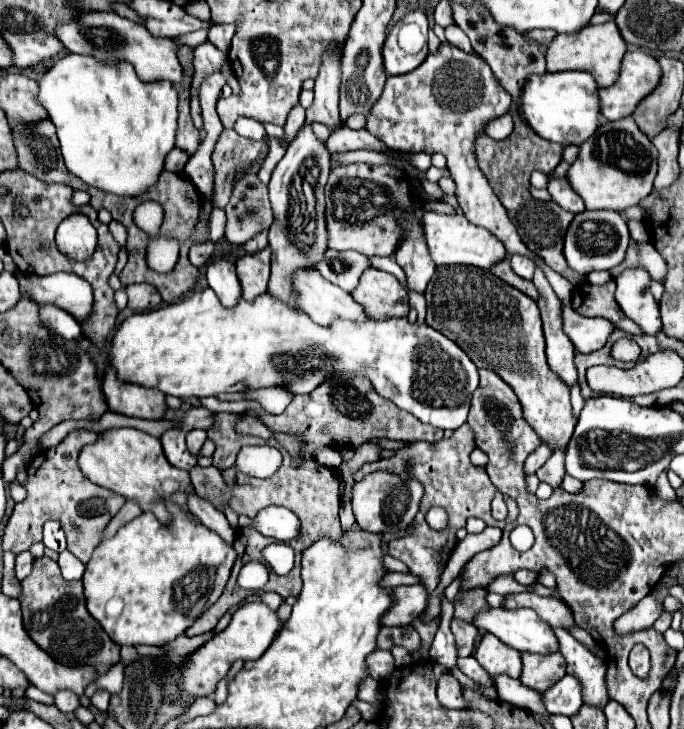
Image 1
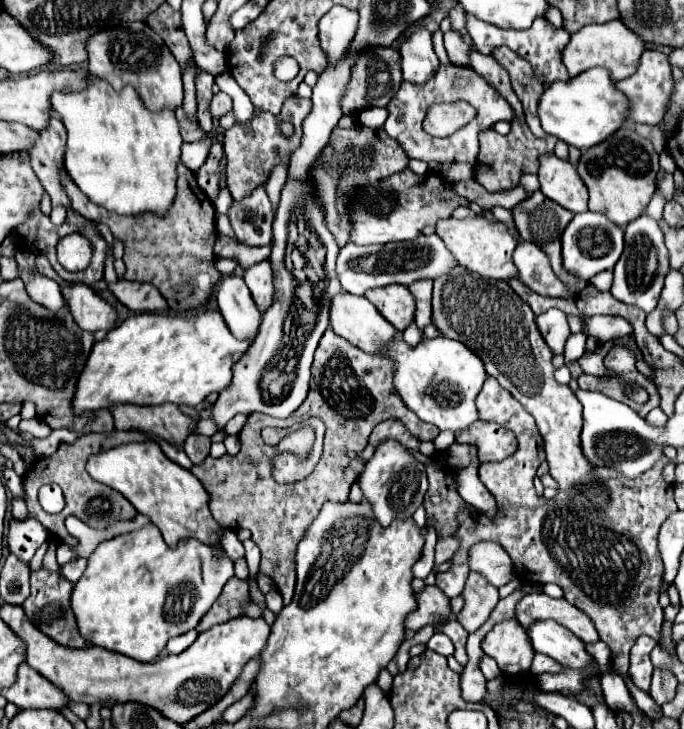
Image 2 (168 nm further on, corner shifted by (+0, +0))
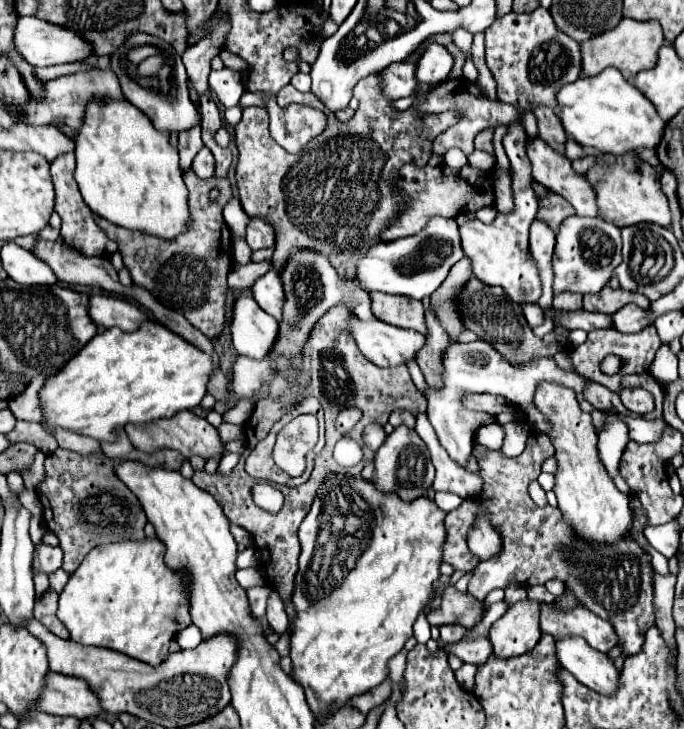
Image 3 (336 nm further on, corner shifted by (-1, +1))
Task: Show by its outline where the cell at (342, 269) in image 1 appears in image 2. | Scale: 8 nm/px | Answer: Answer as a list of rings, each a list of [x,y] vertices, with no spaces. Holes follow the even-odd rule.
[[[435,232],[429,236],[419,236],[415,242],[389,242],[375,246],[357,246],[347,244],[341,248],[337,258],[337,274],[341,286],[357,296],[363,296],[371,288],[381,288],[389,284],[411,286],[417,280],[435,280],[449,274],[457,266],[457,260],[447,250],[441,236]]]

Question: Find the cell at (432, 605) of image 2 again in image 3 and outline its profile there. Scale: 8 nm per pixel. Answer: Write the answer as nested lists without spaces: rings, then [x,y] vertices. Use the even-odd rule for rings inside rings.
[[[448,585],[440,595],[440,607],[428,611],[430,625],[446,625],[458,623],[466,629],[472,629],[484,617],[484,603],[474,599],[468,593],[458,593],[452,585]]]

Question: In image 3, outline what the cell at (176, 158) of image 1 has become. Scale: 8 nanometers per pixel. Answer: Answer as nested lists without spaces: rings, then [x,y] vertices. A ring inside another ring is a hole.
[[[202,147],[202,149],[196,153],[196,157],[194,157],[194,161],[192,161],[192,169],[194,169],[194,173],[196,173],[198,177],[202,177],[202,179],[212,177],[212,173],[214,173],[214,157],[212,157],[212,153],[210,153],[208,147]]]

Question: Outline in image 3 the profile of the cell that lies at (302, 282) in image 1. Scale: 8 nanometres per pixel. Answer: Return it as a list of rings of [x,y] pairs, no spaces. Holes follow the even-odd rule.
[[[350,315],[348,325],[360,353],[378,367],[402,365],[416,357],[418,349],[424,345],[424,335],[418,331],[398,329],[376,317],[362,321],[360,317]]]

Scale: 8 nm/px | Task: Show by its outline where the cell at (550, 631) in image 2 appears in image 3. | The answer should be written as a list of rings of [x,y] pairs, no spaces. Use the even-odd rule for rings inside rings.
[[[578,635],[556,637],[556,657],[560,665],[576,675],[590,689],[610,695],[618,687],[618,671],[614,663],[600,651],[594,651],[586,639]]]

